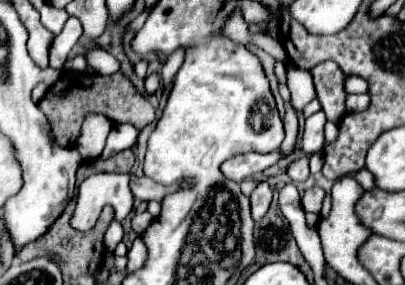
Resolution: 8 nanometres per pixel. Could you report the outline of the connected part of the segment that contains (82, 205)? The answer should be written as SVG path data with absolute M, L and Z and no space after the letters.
M93 174L79 186L71 226L79 232L93 230L105 204L111 204L115 210L115 220L123 222L131 214L133 202L135 198L129 188L129 174Z

